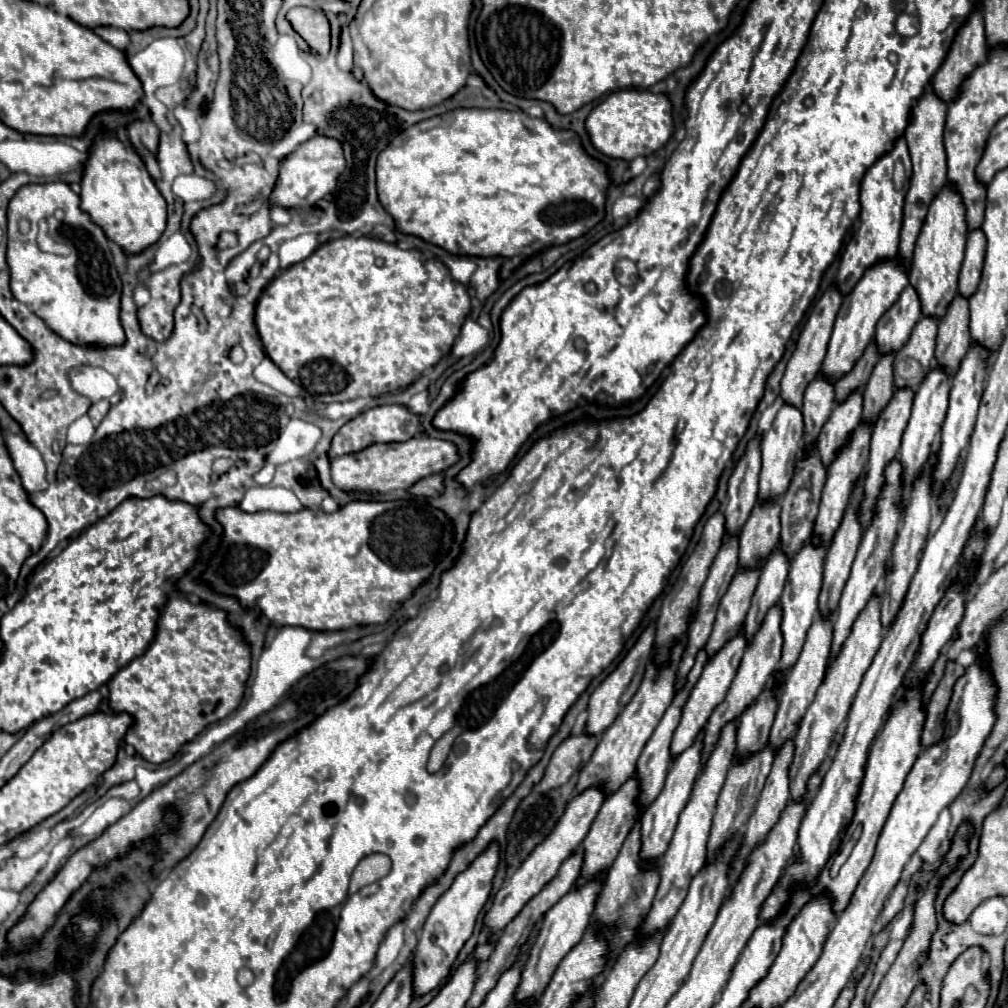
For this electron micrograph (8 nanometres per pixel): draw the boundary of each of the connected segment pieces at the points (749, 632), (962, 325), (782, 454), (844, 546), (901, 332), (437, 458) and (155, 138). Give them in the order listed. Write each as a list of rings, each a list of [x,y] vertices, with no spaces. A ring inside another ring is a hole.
[[[777,547],[761,571],[761,577],[753,595],[753,603],[745,619],[745,641],[751,641],[751,637],[755,637],[755,629],[759,629],[759,625],[763,623],[767,609],[771,609],[771,605],[779,601],[787,579],[787,571],[789,571],[789,559]]]
[[[957,295],[939,323],[935,363],[947,375],[953,375],[959,369],[959,363],[969,347],[969,303],[965,297]]]
[[[783,405],[773,421],[771,431],[763,437],[763,467],[759,473],[759,501],[763,497],[783,497],[787,491],[787,485],[791,483],[791,477],[795,473],[797,457],[801,455],[803,445],[803,415],[799,409],[791,405]]]
[[[855,487],[851,505],[827,549],[827,561],[823,567],[823,589],[819,593],[819,613],[837,611],[841,591],[849,579],[851,563],[855,559],[859,541],[863,535],[861,525],[857,521],[857,507],[861,499],[863,499],[863,489]]]
[[[905,287],[897,303],[883,315],[877,323],[875,341],[879,341],[879,355],[899,351],[907,341],[921,319],[921,303],[913,287]]]
[[[417,435],[405,443],[375,443],[359,453],[331,459],[331,479],[335,487],[347,493],[357,493],[357,491],[387,493],[393,489],[409,489],[419,479],[445,471],[457,461],[459,461],[459,451],[451,441]]]
[[[147,119],[147,121],[135,121],[129,125],[129,139],[133,149],[143,157],[143,151],[149,151],[151,155],[157,155],[159,147],[159,129],[157,125]]]

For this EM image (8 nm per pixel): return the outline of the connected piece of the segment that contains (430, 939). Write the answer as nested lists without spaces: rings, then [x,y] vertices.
[[[495,843],[489,845],[487,851],[483,851],[463,873],[459,873],[453,881],[453,885],[439,897],[439,901],[433,905],[425,925],[423,933],[419,937],[419,943],[413,953],[413,997],[423,997],[425,993],[439,987],[439,983],[449,975],[453,961],[457,959],[461,947],[471,937],[475,921],[479,911],[483,909],[489,893],[491,893],[491,881],[497,871],[499,863],[499,849]]]

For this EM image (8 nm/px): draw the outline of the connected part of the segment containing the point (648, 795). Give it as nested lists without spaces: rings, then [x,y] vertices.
[[[699,651],[699,653],[697,653],[697,659],[695,659],[695,665],[693,665],[693,669],[691,669],[691,673],[689,673],[689,677],[687,677],[687,685],[675,695],[675,699],[673,699],[673,703],[669,705],[669,709],[665,711],[661,723],[659,723],[657,729],[653,731],[653,735],[651,735],[651,739],[647,741],[645,749],[641,751],[641,757],[639,757],[639,761],[637,761],[637,769],[639,769],[639,781],[643,781],[643,801],[647,801],[647,805],[651,805],[651,801],[655,801],[655,797],[659,795],[659,789],[663,789],[663,777],[667,777],[667,769],[669,769],[669,765],[671,765],[671,751],[669,751],[669,747],[671,747],[673,731],[675,731],[675,727],[679,725],[681,709],[683,709],[683,705],[685,705],[685,701],[687,701],[687,695],[689,695],[691,687],[693,687],[695,681],[699,679],[699,675],[701,675],[705,663],[707,663],[707,655],[705,655],[705,651]]]

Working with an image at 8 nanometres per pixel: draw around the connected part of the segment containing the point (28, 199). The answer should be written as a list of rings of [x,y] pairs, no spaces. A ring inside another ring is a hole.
[[[55,181],[55,183],[43,183],[43,185],[23,185],[15,197],[9,203],[9,245],[7,245],[7,265],[11,271],[11,293],[15,295],[17,301],[25,303],[37,317],[45,321],[45,325],[59,333],[59,337],[71,341],[73,345],[123,345],[125,341],[125,331],[121,327],[119,311],[121,311],[121,279],[113,263],[113,255],[109,251],[109,241],[101,227],[97,227],[87,213],[79,209],[79,195],[71,191],[67,183]],[[55,213],[63,213],[63,217],[53,219]],[[19,219],[29,219],[31,231],[21,233],[17,223]],[[41,219],[47,219],[49,229],[61,231],[63,237],[73,243],[73,251],[67,257],[43,253],[37,247],[37,225]]]

